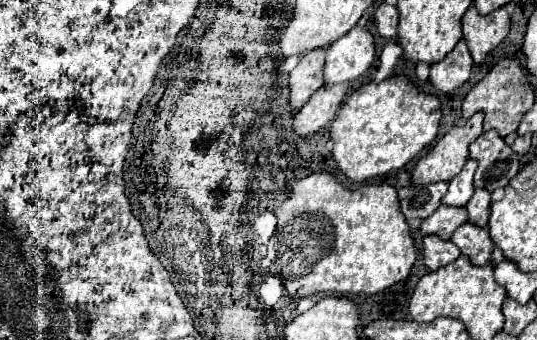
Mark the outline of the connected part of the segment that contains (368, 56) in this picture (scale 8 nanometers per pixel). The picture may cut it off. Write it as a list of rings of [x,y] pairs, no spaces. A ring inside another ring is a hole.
[[[356,24],[344,38],[336,40],[328,48],[326,66],[324,66],[324,82],[340,84],[352,82],[362,76],[376,56],[374,36],[364,24]]]

